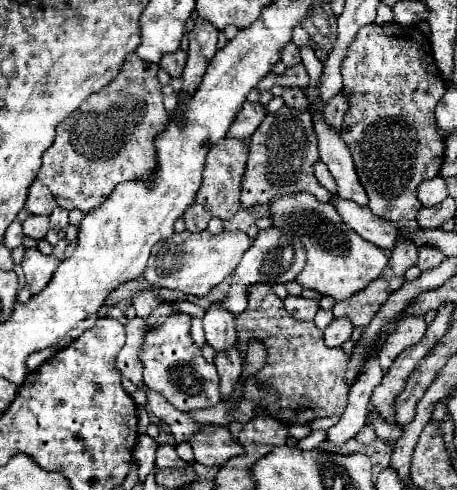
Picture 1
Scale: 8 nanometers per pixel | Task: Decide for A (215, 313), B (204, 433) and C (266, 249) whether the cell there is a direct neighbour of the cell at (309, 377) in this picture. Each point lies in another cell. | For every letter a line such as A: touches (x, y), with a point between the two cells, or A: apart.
A: touches (235, 330)
B: touches (214, 424)
C: touches (262, 283)

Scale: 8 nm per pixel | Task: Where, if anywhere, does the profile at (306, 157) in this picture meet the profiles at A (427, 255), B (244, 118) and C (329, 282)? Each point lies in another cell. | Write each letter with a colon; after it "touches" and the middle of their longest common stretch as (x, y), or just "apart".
A: apart
B: touches (257, 127)
C: touches (300, 191)

